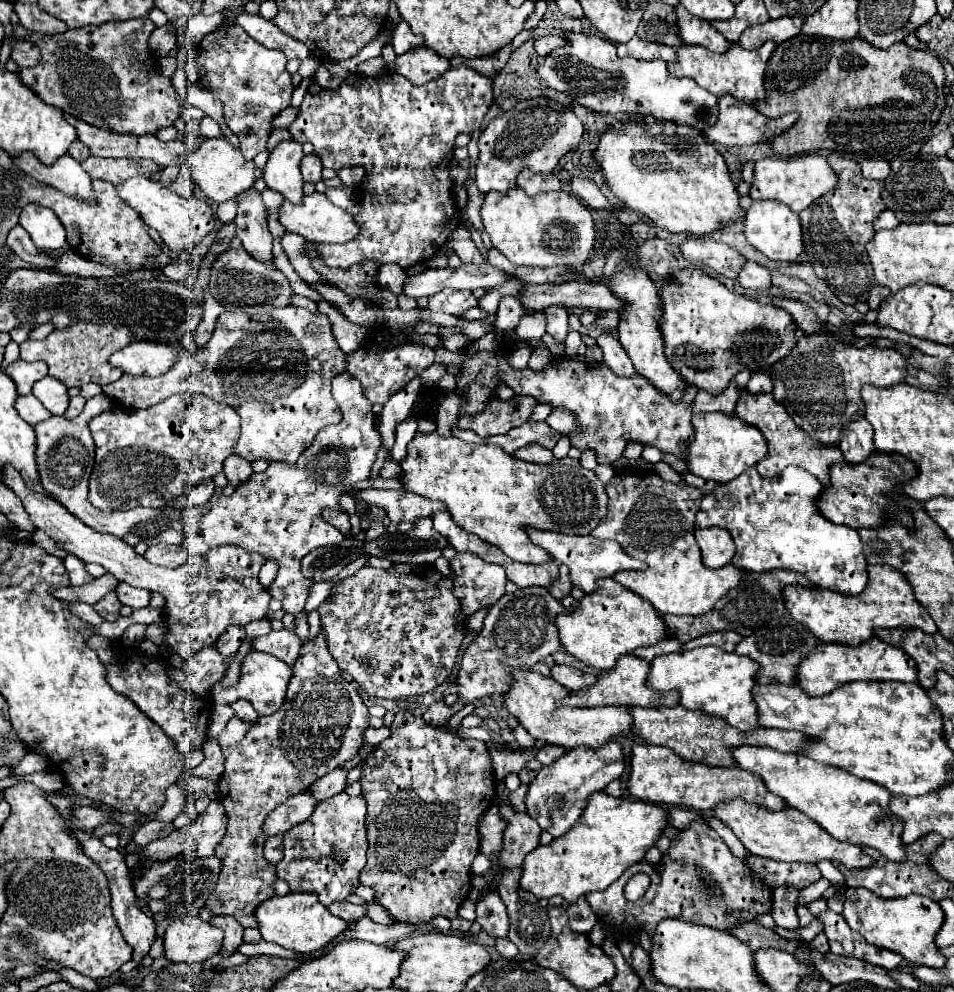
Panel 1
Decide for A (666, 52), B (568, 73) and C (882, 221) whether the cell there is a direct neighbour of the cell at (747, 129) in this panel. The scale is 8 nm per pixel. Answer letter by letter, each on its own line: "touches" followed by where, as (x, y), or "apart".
A: apart
B: touches (716, 116)
C: apart

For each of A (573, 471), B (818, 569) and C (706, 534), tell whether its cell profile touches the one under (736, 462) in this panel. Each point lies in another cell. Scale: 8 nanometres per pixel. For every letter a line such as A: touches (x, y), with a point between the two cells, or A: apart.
A: apart
B: touches (737, 476)
C: apart

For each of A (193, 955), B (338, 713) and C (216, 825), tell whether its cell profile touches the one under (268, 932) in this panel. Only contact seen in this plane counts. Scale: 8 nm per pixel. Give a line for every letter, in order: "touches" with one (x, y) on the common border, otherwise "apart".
A: apart
B: touches (257, 907)
C: apart

